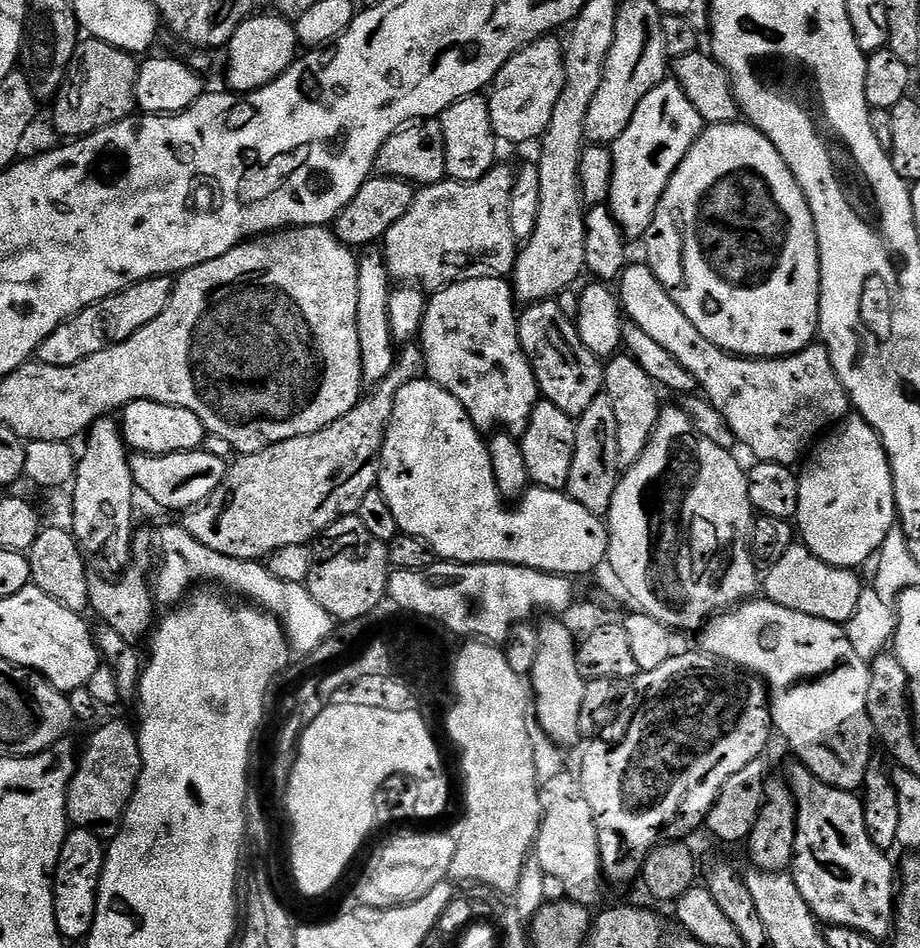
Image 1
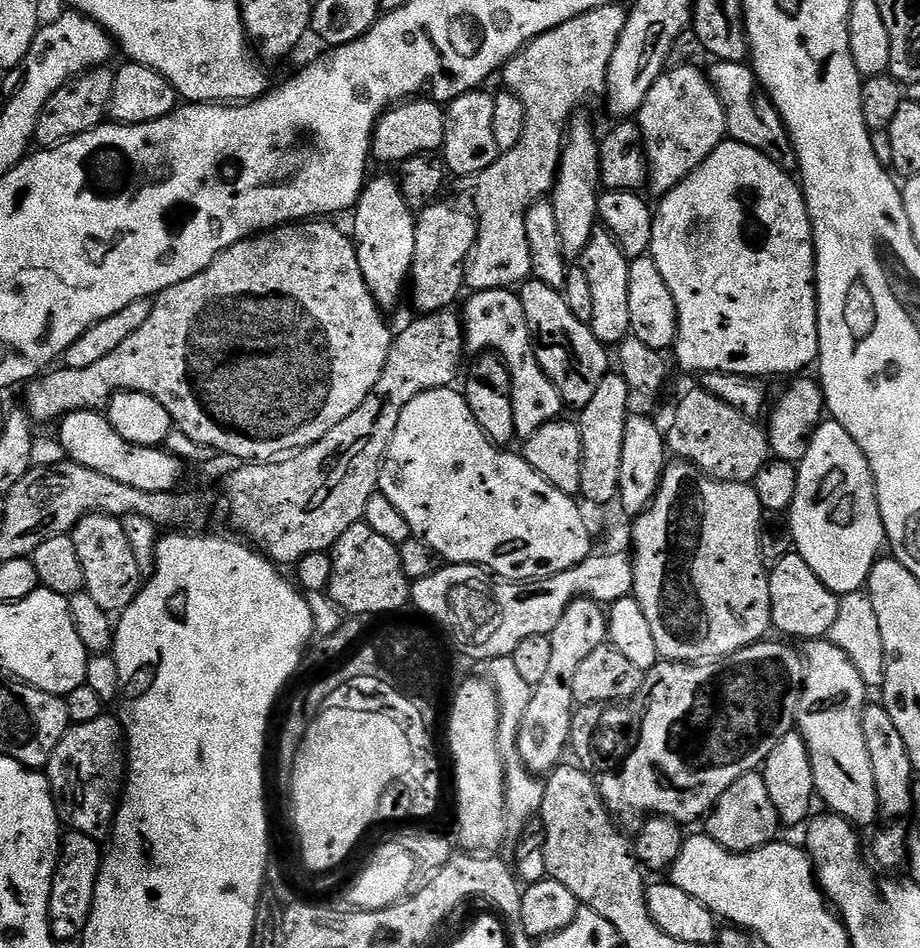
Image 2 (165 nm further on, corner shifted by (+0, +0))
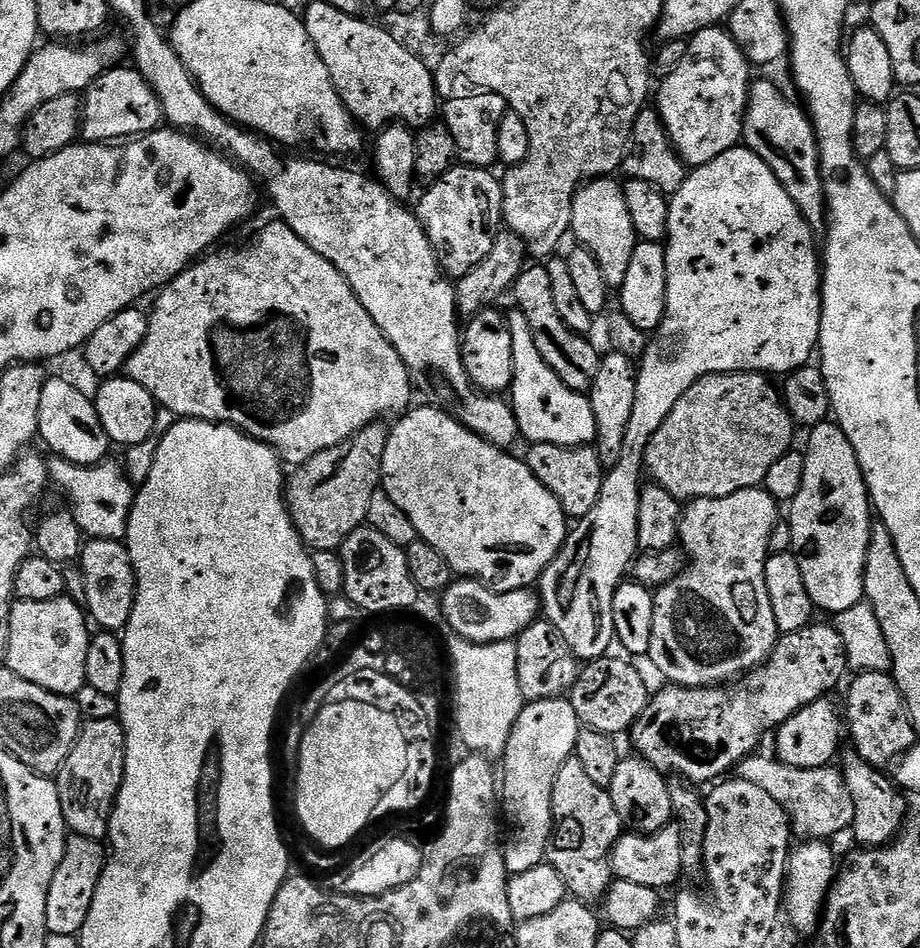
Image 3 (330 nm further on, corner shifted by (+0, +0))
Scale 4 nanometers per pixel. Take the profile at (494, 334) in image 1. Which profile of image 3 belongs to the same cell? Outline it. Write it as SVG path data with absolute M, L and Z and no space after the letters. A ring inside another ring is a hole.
M518 310L507 313L510 334L514 338L514 378L510 389L510 403L520 434L529 445L553 444L554 446L570 446L583 448L591 445L596 439L596 423L591 399L585 393L570 390L550 366L546 366L546 358L538 354L538 346L534 346L534 334L530 334L530 322L526 322L526 314Z

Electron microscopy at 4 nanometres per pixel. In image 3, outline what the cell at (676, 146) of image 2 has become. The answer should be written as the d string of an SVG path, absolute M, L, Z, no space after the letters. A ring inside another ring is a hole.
M717 26L702 30L688 40L686 58L669 76L660 83L660 97L654 100L662 122L668 131L668 137L676 148L681 160L688 166L709 164L718 154L737 147L744 134L744 112L748 109L748 90L750 87L750 65L744 51L734 42L734 38L723 27Z

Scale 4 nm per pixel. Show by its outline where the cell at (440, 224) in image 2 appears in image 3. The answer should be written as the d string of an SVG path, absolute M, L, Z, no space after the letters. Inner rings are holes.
M453 166L443 178L423 189L424 197L420 205L415 205L416 217L430 238L441 269L449 277L470 274L470 270L494 250L496 237L502 231L504 185L492 174L487 168Z

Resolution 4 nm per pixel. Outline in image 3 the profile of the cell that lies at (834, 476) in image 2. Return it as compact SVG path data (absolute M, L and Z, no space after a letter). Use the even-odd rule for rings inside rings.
M839 423L819 424L807 434L808 448L803 449L806 474L802 474L802 490L790 501L792 513L787 513L786 519L792 527L792 552L802 566L813 605L835 614L865 599L864 567L874 509L854 446Z

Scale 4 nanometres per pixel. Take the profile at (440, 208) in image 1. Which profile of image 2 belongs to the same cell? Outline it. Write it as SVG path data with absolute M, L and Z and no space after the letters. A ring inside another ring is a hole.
M620 2L590 10L534 38L515 58L504 65L503 87L520 98L526 110L526 126L522 130L518 146L503 149L494 163L486 166L486 170L482 170L470 180L472 200L476 203L474 212L480 226L476 245L468 256L468 265L464 268L464 283L472 292L485 292L491 288L515 289L532 276L530 242L526 236L526 214L532 204L545 199L556 185L556 171L560 168L560 156L564 153L568 126L577 115L576 108L582 107L584 100L591 96L605 95L610 58L614 58L614 46L618 46L618 38L627 21L625 5L620 5Z

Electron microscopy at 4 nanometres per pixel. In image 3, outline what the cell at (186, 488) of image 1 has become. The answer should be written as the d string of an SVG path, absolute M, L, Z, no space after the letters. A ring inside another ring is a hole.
M45 379L42 406L38 406L39 439L48 443L49 453L75 464L99 464L110 449L110 441L98 418L93 397L68 380Z

